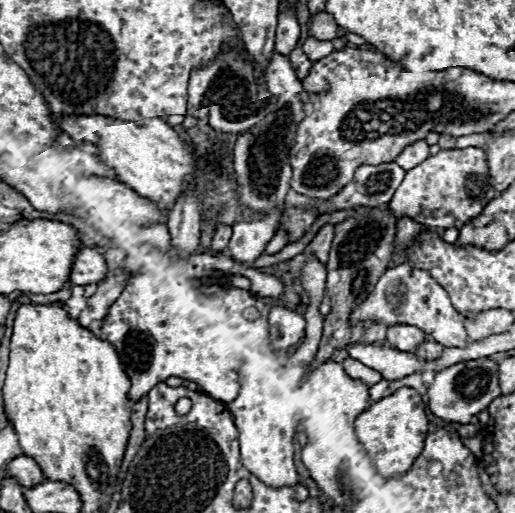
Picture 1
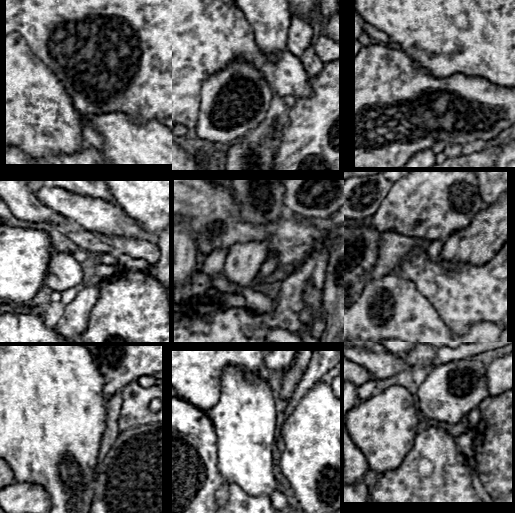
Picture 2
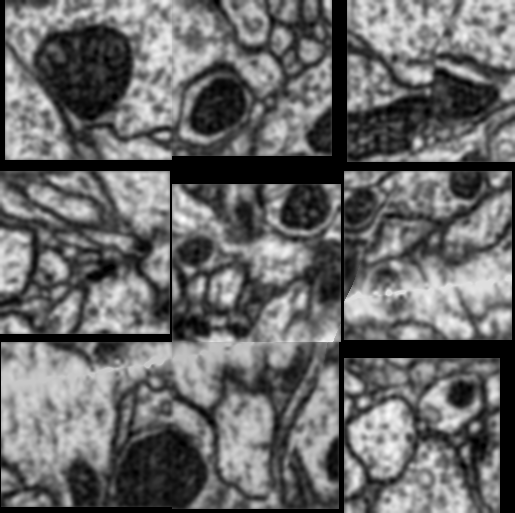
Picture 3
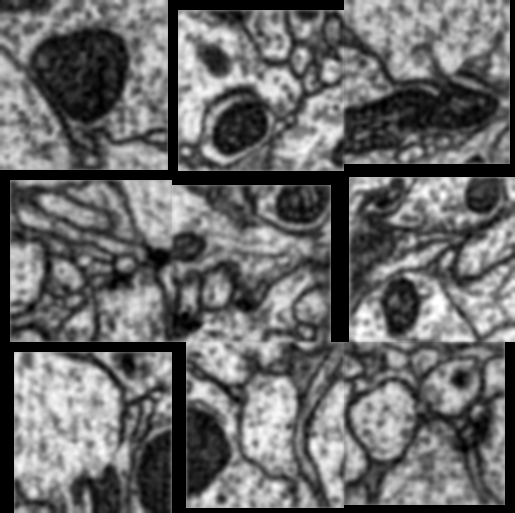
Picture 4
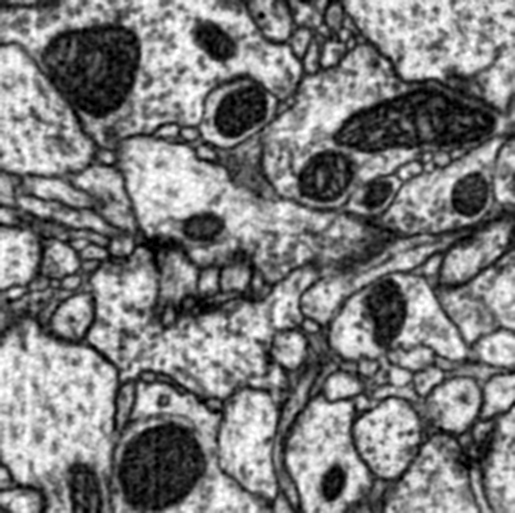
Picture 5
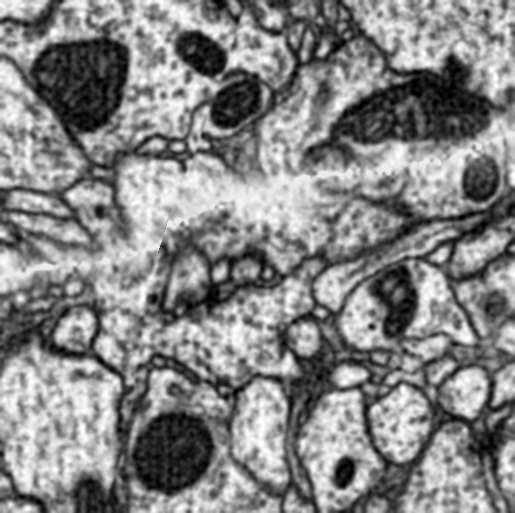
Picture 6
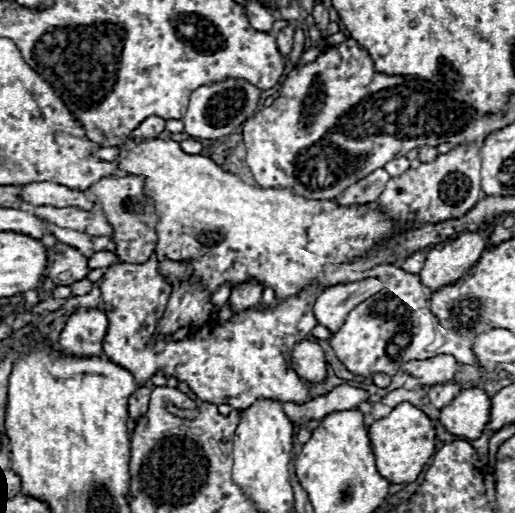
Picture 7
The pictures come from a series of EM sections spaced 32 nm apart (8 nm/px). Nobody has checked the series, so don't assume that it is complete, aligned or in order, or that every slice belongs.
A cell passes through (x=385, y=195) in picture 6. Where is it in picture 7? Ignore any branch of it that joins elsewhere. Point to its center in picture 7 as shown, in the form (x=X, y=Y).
(x=366, y=191)

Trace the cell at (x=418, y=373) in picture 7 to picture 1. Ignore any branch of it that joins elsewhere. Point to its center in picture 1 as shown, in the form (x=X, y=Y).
(x=406, y=339)

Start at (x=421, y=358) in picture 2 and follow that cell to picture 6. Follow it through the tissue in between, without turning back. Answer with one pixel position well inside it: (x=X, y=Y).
(x=436, y=373)

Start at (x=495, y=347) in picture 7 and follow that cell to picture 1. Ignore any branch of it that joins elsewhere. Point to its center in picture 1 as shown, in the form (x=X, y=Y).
(x=486, y=323)

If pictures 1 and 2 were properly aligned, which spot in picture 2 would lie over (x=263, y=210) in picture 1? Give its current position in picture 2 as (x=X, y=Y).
(x=259, y=228)

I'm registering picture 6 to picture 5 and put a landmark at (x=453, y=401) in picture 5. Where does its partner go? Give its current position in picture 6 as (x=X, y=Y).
(x=465, y=388)

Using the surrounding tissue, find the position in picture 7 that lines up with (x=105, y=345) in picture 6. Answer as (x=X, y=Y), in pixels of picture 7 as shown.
(x=115, y=343)

